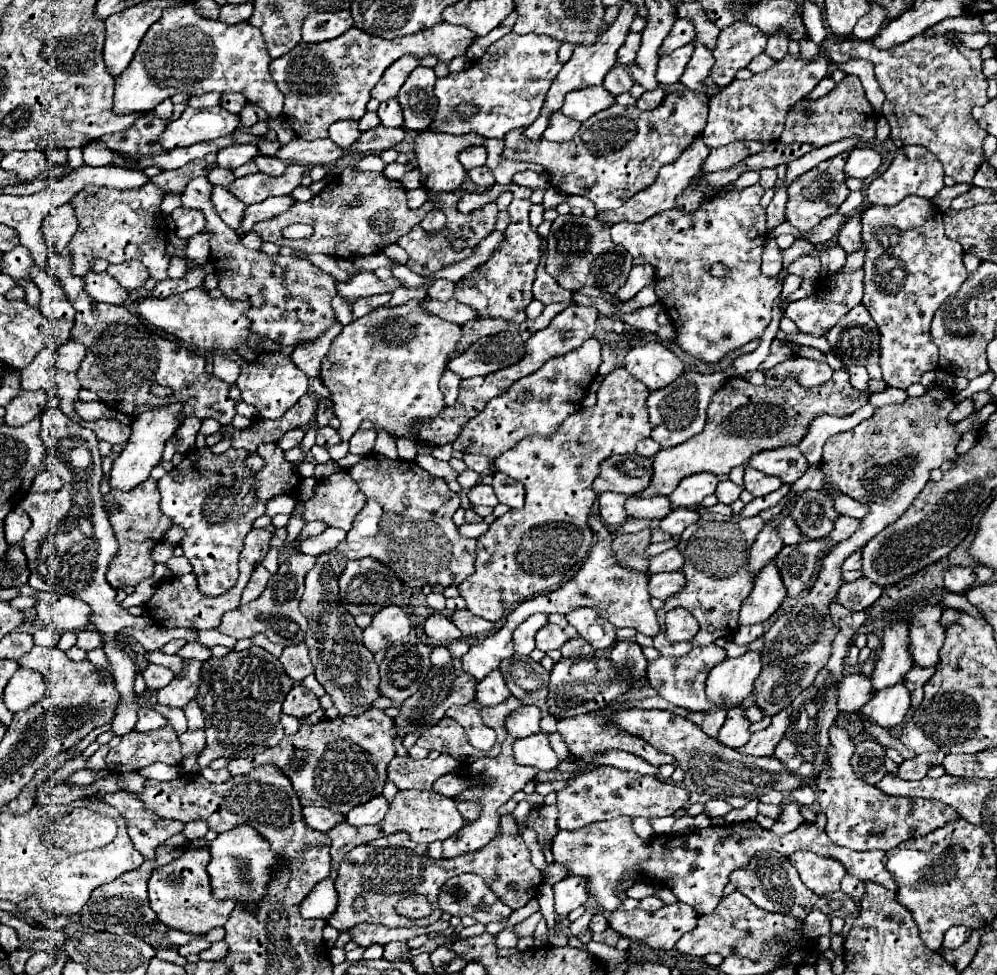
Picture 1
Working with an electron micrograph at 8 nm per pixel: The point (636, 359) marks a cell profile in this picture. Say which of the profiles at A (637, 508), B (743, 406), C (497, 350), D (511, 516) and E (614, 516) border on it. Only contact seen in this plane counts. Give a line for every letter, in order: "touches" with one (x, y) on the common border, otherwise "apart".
A: apart
B: apart
C: apart
D: touches (635, 377)
E: apart

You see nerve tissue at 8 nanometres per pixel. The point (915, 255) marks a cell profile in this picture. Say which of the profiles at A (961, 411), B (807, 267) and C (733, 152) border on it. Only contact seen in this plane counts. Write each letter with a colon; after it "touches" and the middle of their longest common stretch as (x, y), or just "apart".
A: apart
B: apart
C: apart

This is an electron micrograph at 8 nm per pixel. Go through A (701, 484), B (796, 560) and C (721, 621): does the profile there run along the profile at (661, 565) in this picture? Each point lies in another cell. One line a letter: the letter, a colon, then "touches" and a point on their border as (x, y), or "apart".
A: apart
B: apart
C: touches (683, 556)

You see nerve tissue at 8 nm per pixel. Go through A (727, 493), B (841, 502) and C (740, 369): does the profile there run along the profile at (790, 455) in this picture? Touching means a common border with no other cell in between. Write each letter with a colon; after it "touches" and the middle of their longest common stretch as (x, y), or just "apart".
A: apart
B: apart
C: apart

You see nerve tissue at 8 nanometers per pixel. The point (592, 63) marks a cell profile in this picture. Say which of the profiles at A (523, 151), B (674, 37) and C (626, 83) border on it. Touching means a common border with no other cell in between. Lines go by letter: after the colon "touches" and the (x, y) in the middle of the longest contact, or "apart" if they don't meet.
A: touches (530, 139)
B: apart
C: touches (607, 73)

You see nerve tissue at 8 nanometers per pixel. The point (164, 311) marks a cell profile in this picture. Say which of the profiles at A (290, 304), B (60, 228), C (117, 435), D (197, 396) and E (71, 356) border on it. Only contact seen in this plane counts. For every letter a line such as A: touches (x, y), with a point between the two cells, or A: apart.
A: touches (250, 323)
B: apart
C: apart
D: touches (190, 346)
E: apart

